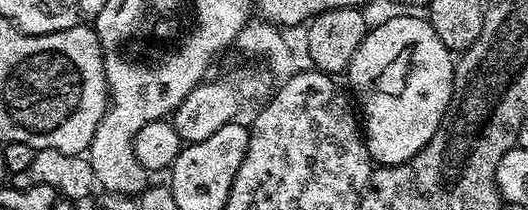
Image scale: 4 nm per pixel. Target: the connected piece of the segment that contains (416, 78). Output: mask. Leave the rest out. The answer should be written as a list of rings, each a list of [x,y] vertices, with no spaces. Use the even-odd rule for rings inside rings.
[[[391,17],[379,26],[368,28],[361,47],[357,47],[357,55],[345,70],[345,78],[351,84],[350,92],[355,92],[354,100],[359,100],[361,110],[361,128],[365,134],[367,150],[376,166],[405,163],[417,151],[433,139],[441,119],[451,102],[451,88],[455,78],[452,50],[437,39],[437,31],[433,31],[430,20],[419,17]]]

